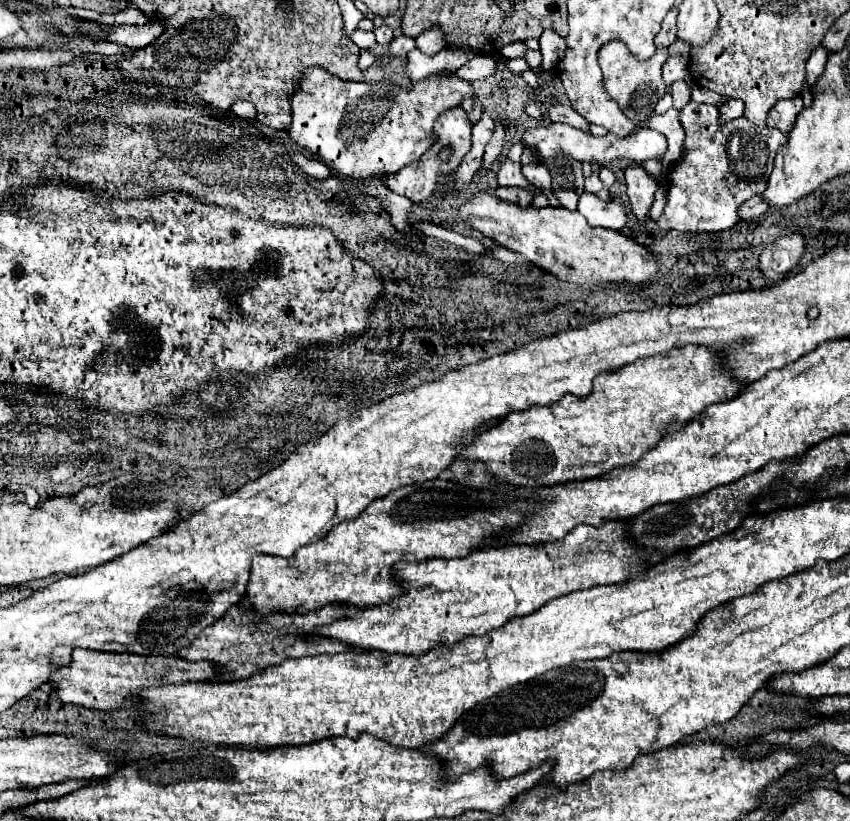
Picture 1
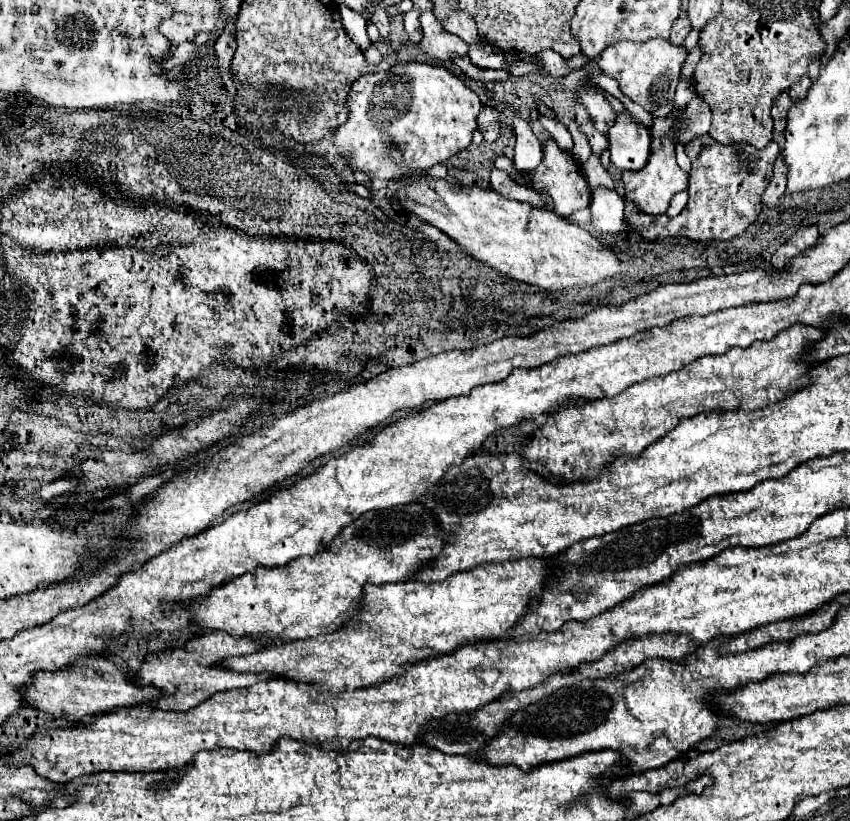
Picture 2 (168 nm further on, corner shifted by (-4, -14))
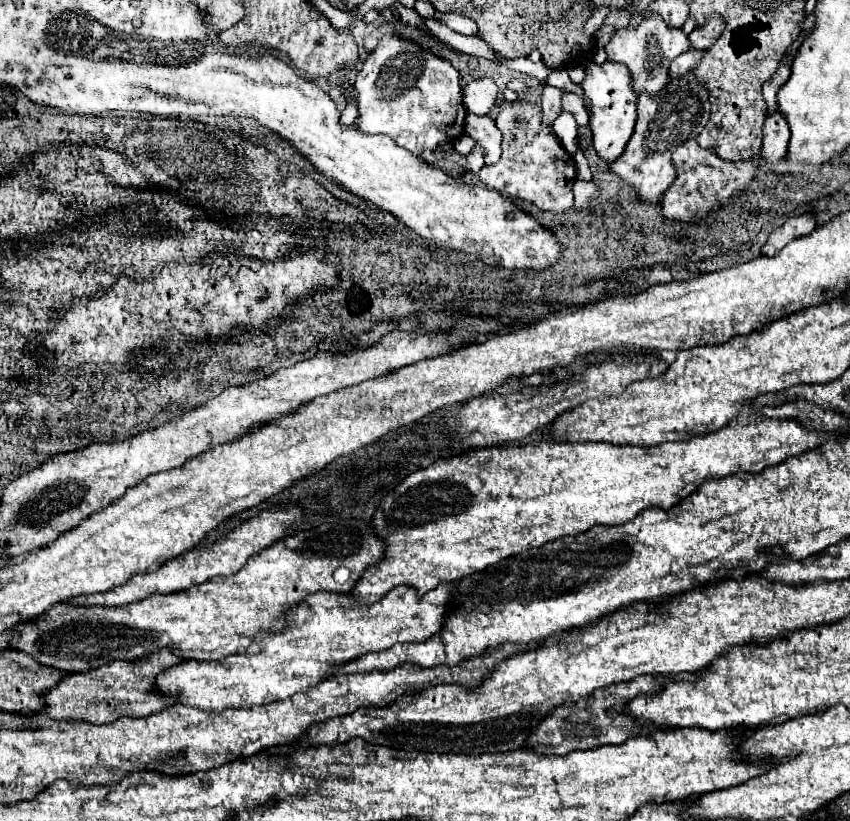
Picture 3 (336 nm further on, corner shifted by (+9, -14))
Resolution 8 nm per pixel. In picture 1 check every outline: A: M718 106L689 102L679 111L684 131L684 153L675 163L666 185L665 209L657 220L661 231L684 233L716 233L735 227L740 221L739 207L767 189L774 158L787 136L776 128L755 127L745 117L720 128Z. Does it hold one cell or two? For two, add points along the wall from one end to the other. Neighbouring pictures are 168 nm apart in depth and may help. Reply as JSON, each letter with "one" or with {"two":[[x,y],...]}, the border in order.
{"A":"one"}

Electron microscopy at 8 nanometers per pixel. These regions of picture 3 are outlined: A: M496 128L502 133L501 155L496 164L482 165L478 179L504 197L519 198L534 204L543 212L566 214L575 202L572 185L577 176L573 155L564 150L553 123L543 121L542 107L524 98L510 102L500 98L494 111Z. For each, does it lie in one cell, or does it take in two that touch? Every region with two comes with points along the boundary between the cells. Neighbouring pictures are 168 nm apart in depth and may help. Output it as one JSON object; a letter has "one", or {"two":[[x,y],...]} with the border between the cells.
{"A":"one"}

